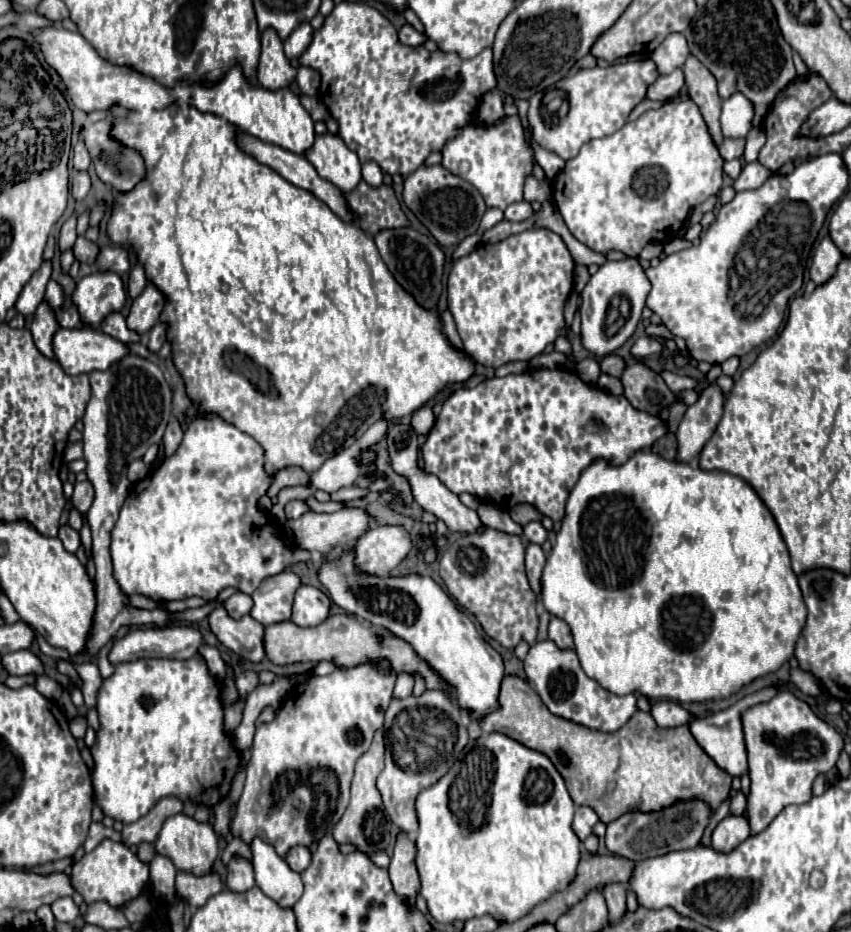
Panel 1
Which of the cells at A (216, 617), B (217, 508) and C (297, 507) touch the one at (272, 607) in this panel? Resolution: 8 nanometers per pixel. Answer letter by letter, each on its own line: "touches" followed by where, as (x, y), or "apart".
A: touches (256, 620)
B: touches (267, 577)
C: apart

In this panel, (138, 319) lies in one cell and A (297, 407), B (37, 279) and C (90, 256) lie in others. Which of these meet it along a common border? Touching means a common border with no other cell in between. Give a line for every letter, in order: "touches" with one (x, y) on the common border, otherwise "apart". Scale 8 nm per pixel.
A: touches (164, 297)
B: apart
C: apart

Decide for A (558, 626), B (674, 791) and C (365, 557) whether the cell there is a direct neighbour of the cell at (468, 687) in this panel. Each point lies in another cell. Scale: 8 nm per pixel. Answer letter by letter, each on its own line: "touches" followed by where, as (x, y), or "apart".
A: apart
B: touches (497, 698)
C: touches (363, 569)

